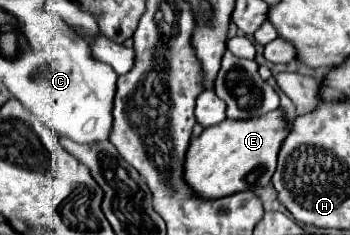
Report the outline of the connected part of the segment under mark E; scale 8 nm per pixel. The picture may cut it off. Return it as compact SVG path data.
M278 107L256 119L224 119L220 125L206 127L200 137L190 141L186 153L186 183L204 199L220 199L244 189L256 189L270 183L282 141L288 137L288 117Z

